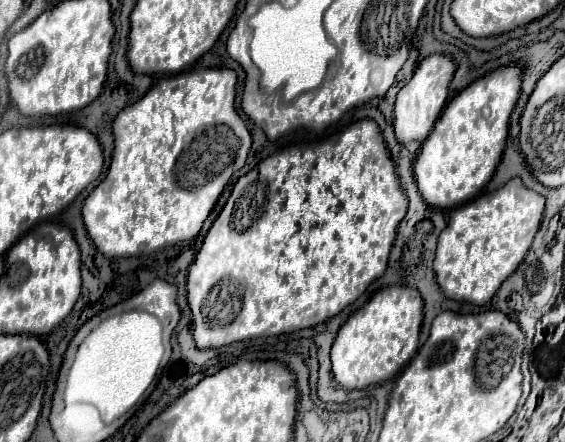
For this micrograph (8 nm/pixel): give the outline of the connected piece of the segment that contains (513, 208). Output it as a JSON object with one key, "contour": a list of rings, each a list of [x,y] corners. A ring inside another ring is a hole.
{"contour":[[[510,179],[504,187],[500,187],[492,195],[478,197],[454,209],[448,217],[448,227],[440,233],[440,247],[434,259],[434,273],[436,273],[436,281],[442,293],[454,301],[486,305],[492,299],[492,295],[498,291],[502,281],[510,277],[516,271],[516,267],[522,263],[522,259],[526,257],[542,221],[544,201],[546,199],[540,193],[524,187],[520,179]]]}

